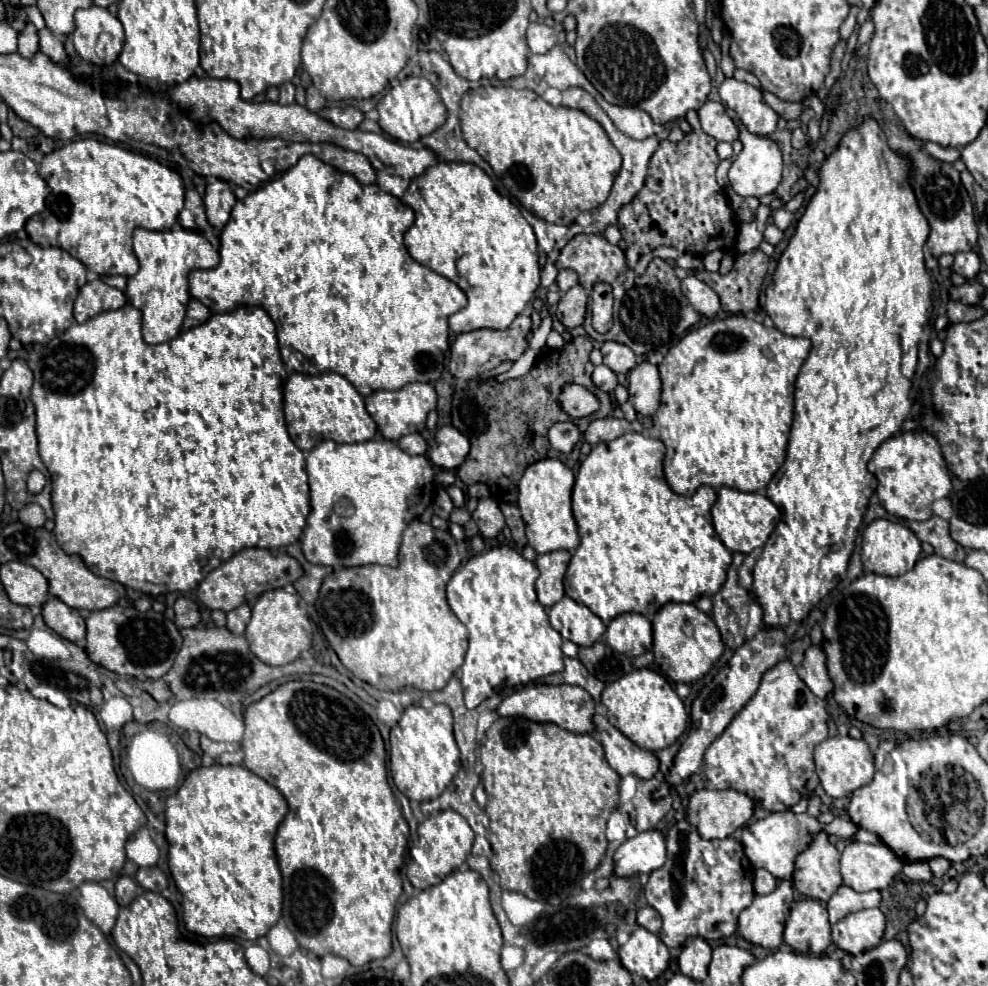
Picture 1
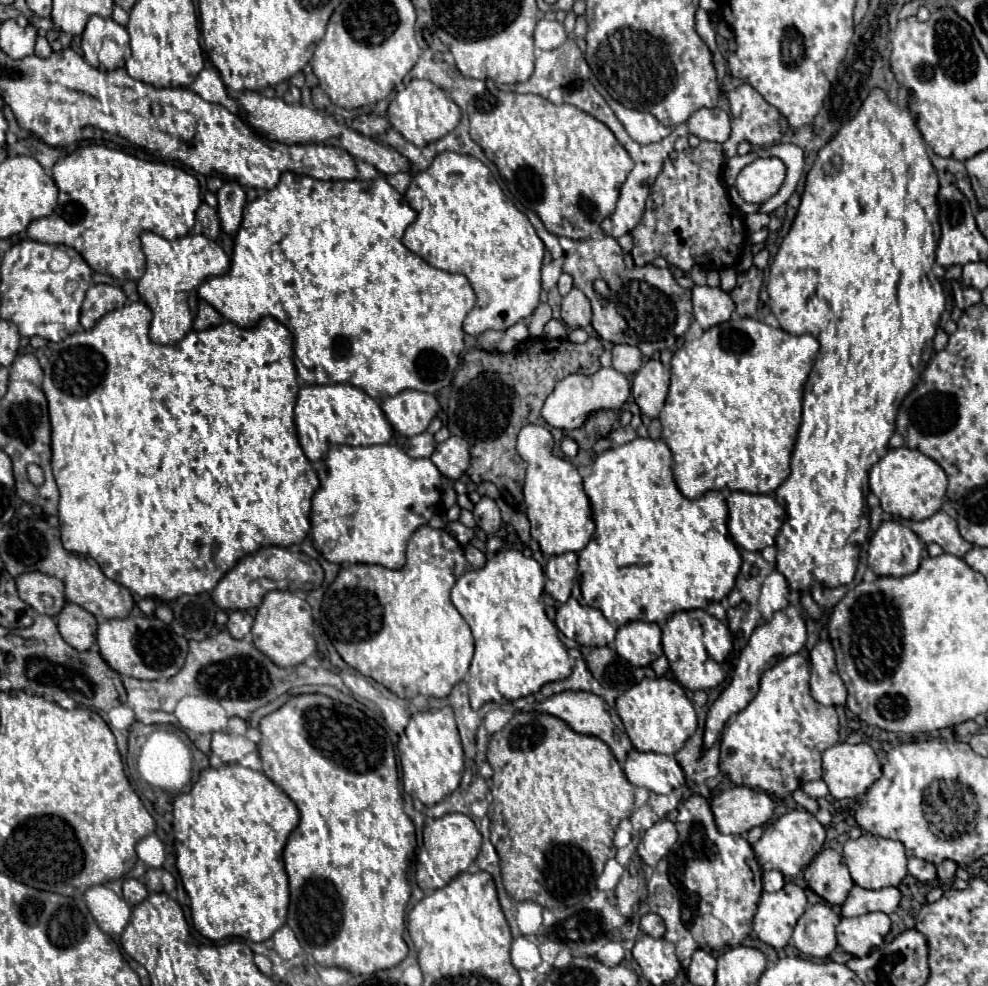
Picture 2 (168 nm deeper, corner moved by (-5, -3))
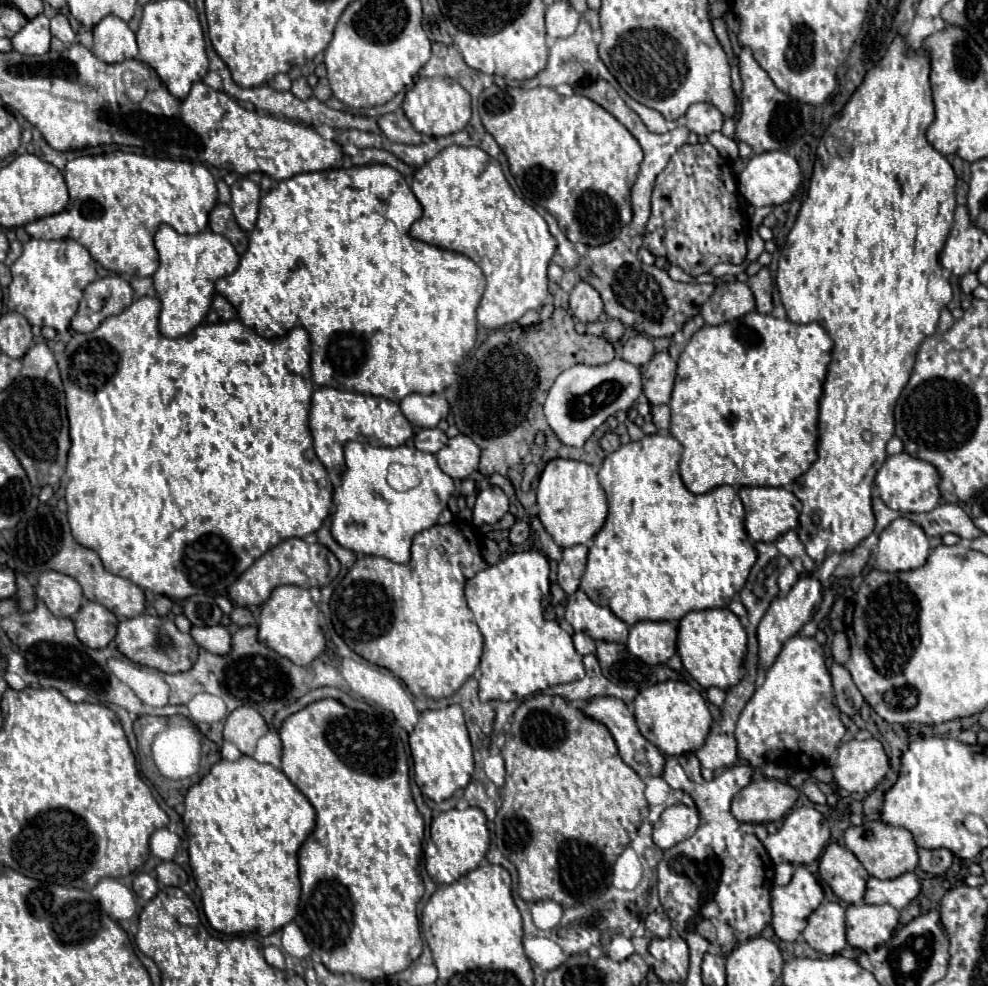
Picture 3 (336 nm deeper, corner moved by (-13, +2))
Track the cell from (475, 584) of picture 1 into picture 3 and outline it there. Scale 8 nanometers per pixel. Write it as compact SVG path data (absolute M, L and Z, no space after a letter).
M519 551L519 553L513 553L509 557L505 557L503 561L499 561L497 565L493 567L487 567L483 571L479 571L475 577L471 577L465 585L465 597L467 597L467 605L475 617L475 623L479 625L479 631L483 633L483 639L485 639L485 647L483 647L483 657L481 657L481 679L479 679L479 699L481 701L491 701L491 699L499 699L499 701L510 701L513 700L513 695L517 699L523 699L531 693L537 693L537 691L543 691L551 685L561 685L561 683L571 683L571 681L577 681L577 679L583 679L585 677L585 667L583 667L583 661L581 661L581 655L575 651L573 647L573 641L571 641L571 635L565 633L557 621L547 621L545 615L543 615L543 605L541 601L544 598L551 599L552 595L550 592L551 582L549 579L550 565L545 559L545 555L537 553L537 551Z

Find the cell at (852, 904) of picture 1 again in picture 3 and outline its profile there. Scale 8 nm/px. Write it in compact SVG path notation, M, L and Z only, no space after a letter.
M911 871L903 873L895 879L875 879L871 877L867 883L867 893L865 893L865 903L871 905L893 905L895 909L905 909L921 891L921 879Z

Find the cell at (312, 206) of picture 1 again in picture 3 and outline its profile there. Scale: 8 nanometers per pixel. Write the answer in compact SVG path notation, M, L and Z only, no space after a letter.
M363 165L351 169L327 169L315 173L299 173L287 181L281 181L277 189L269 191L261 197L259 205L259 219L255 229L249 235L249 249L241 257L241 263L235 273L221 277L215 283L219 295L223 295L239 313L239 319L251 327L257 335L265 339L285 337L293 327L303 327L311 337L311 373L313 381L321 387L337 387L341 391L357 391L363 395L385 397L389 401L399 403L405 395L421 393L443 393L449 385L457 380L457 367L468 357L477 342L477 317L476 310L483 291L485 291L485 275L477 263L469 257L447 251L441 247L433 247L409 235L409 227L415 223L415 217L421 215L421 205L413 191L407 187L405 177L389 165Z

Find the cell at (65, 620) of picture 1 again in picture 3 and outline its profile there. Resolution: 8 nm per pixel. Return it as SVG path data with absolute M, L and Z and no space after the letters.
M85 601L75 619L75 631L79 641L87 647L103 649L109 645L109 641L115 639L117 623L117 617L101 603Z

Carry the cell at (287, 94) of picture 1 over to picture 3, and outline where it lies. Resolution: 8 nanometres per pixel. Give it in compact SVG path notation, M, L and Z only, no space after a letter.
M299 77L299 79L295 79L295 81L293 81L291 93L293 93L295 97L299 97L299 99L309 99L309 97L313 95L313 89L309 87L309 83L307 83L307 79L305 79L305 77Z

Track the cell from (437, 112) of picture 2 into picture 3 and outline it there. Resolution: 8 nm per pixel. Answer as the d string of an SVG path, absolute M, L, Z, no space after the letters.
M449 77L419 79L415 87L407 93L403 101L403 111L413 127L427 137L453 135L457 131L463 131L471 119L471 95L455 79Z

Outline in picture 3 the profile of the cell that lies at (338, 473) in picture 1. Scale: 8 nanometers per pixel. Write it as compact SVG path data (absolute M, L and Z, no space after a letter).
M349 441L345 445L345 463L347 471L341 475L341 485L333 493L333 505L335 505L331 523L333 539L345 549L355 553L379 555L395 563L409 563L411 539L419 531L425 531L437 523L439 513L447 508L449 497L455 493L453 479L439 469L435 455L417 451L415 447L409 445L391 449Z

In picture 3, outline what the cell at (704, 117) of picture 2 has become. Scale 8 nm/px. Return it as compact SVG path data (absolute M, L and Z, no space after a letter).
M693 103L693 107L685 113L685 125L697 135L709 135L721 129L723 115L711 103Z

